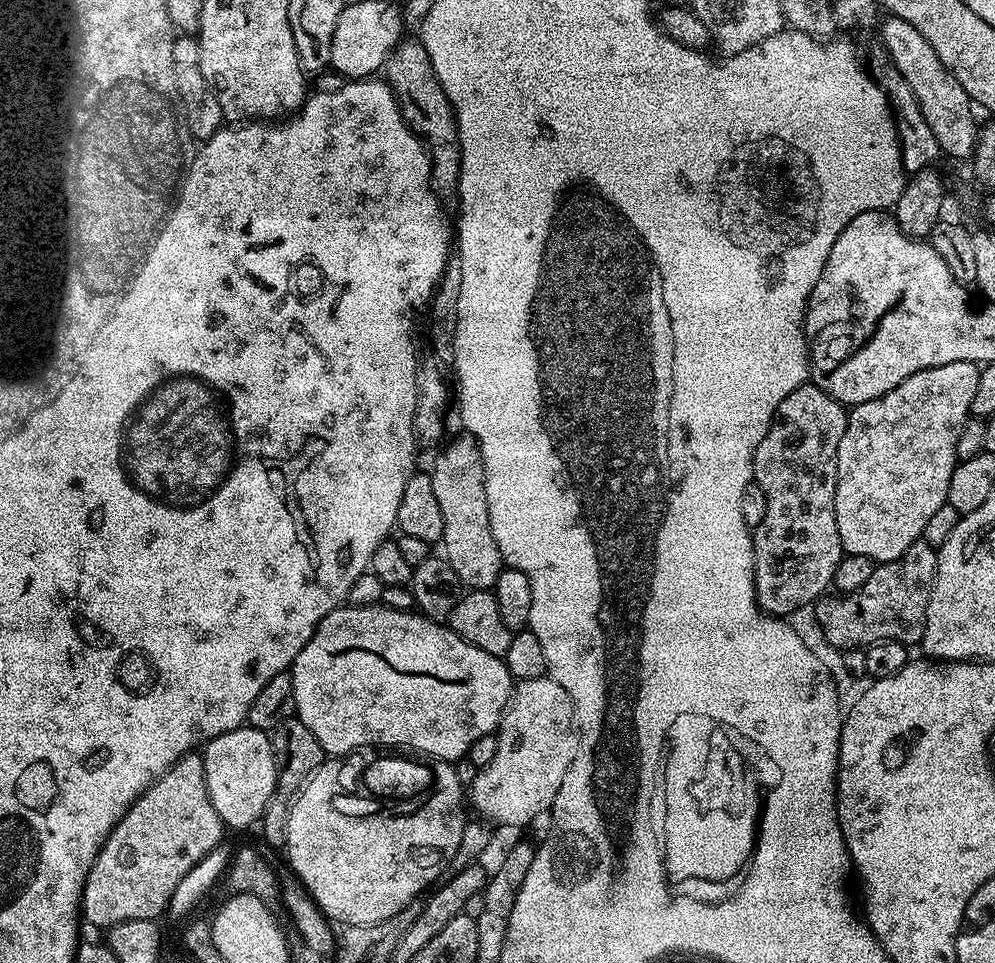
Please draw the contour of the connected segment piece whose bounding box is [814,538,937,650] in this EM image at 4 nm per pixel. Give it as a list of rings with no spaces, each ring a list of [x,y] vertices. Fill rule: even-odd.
[[[918,539],[897,560],[876,564],[874,574],[857,592],[828,594],[815,605],[820,632],[839,650],[859,648],[893,640],[909,646],[925,639],[928,632],[928,603],[936,576],[937,551]]]

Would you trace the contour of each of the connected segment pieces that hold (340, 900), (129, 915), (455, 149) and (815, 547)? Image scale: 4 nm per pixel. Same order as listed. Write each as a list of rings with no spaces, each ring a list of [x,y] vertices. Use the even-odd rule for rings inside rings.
[[[328,762],[320,767],[308,779],[307,784],[300,789],[300,795],[292,802],[286,845],[288,860],[292,863],[289,865],[296,877],[308,887],[308,893],[316,899],[317,906],[323,910],[324,915],[329,920],[340,926],[380,923],[384,919],[398,914],[408,903],[417,899],[421,894],[427,893],[445,875],[446,869],[454,858],[454,850],[458,850],[458,842],[462,838],[462,830],[466,823],[466,815],[464,816],[466,788],[465,785],[464,788],[460,785],[462,776],[455,767],[446,772],[446,786],[440,790],[440,798],[436,800],[436,806],[434,806],[436,808],[436,836],[430,836],[432,832],[426,832],[426,828],[422,828],[416,822],[412,824],[412,820],[410,820],[410,824],[406,820],[394,822],[390,807],[387,805],[388,816],[384,816],[377,800],[374,801],[371,815],[364,817],[364,803],[360,800],[360,796],[356,795],[352,806],[349,807],[348,792],[344,798],[340,820],[332,820],[332,810],[328,806],[328,800],[332,800],[336,806],[340,792],[330,790],[330,776],[333,776],[330,774],[330,770],[338,770],[337,765]],[[428,846],[434,846],[438,850],[428,852],[426,850]],[[442,846],[444,846],[444,854],[448,854],[448,856],[444,858],[446,862],[442,862],[441,866],[440,860],[442,858],[438,852]]]
[[[196,750],[187,752],[129,806],[100,847],[100,853],[94,858],[94,866],[90,866],[79,902],[83,919],[101,930],[113,928],[118,922],[159,921],[160,915],[164,916],[169,911],[171,896],[182,878],[221,844],[225,839],[224,832],[226,825],[218,818],[218,810],[214,810],[206,790],[204,757]]]
[[[401,39],[392,53],[388,55],[382,69],[386,83],[392,87],[400,102],[400,113],[409,128],[427,145],[428,155],[432,157],[432,186],[437,193],[455,193],[460,183],[460,139],[456,125],[456,111],[446,98],[446,90],[438,82],[430,66],[430,58],[419,39]]]
[[[805,382],[798,386],[789,396],[781,402],[776,411],[776,418],[769,428],[766,438],[758,446],[758,450],[752,459],[752,478],[755,484],[762,486],[762,494],[766,494],[766,518],[752,532],[752,549],[754,550],[754,582],[756,583],[756,603],[770,616],[781,618],[791,617],[791,612],[799,608],[815,605],[829,591],[834,570],[838,562],[846,555],[842,546],[842,538],[838,534],[838,522],[834,514],[834,494],[836,493],[836,459],[838,458],[838,442],[842,442],[842,434],[848,425],[848,412],[845,405],[839,404],[834,398],[830,398],[822,389],[817,388],[811,382]]]

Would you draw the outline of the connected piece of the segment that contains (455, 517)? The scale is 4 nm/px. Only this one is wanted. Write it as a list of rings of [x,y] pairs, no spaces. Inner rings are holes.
[[[464,430],[461,433],[461,436],[454,437],[452,441],[449,439],[439,449],[441,452],[437,454],[432,468],[430,467],[430,475],[434,482],[434,495],[438,497],[438,506],[442,510],[442,534],[444,535],[442,555],[445,560],[450,562],[450,566],[454,566],[454,574],[458,574],[461,585],[465,589],[491,590],[498,582],[498,574],[506,565],[498,550],[498,542],[494,542],[494,534],[490,530],[490,510],[486,506],[482,450],[471,432]]]

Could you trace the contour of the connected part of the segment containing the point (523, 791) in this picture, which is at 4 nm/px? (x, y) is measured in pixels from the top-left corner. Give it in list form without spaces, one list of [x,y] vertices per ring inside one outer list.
[[[547,675],[515,685],[508,707],[495,733],[498,750],[490,766],[479,769],[470,784],[470,804],[493,825],[520,828],[547,813],[556,803],[558,786],[578,750],[578,725],[572,699]]]

